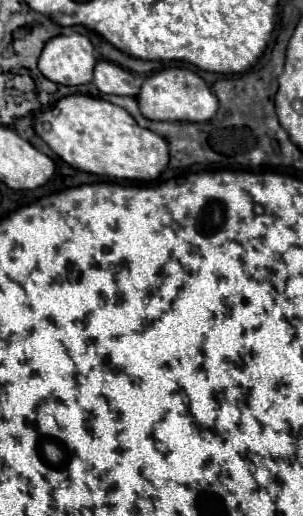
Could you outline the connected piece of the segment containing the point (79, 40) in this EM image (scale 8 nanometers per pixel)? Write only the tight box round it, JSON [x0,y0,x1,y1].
[39,34,95,86]

